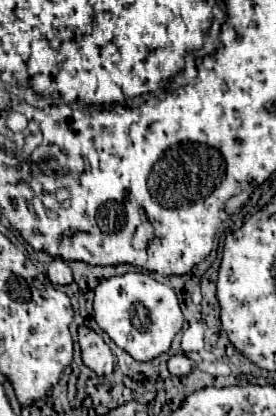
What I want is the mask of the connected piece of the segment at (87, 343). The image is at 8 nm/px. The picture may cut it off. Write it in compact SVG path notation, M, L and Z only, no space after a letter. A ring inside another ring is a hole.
M88 325L78 327L78 345L82 351L82 361L96 375L108 375L114 369L114 355L104 339Z

